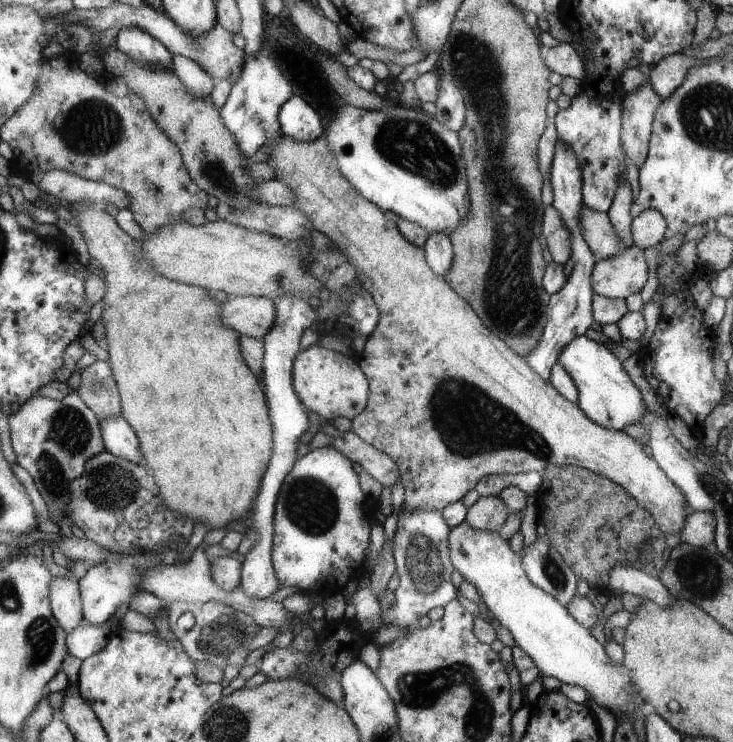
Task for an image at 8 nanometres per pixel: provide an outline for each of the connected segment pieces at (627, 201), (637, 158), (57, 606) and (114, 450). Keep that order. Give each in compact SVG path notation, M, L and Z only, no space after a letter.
M622 178L622 186L618 187L617 198L614 199L613 206L609 208L607 214L612 223L612 228L614 228L614 232L620 238L620 242L627 247L633 245L631 235L633 216L630 214L632 202L632 189L630 189L630 184Z
M650 80L642 88L636 88L636 92L625 92L622 100L622 145L625 146L626 156L638 169L647 158L654 115L657 114L661 102L662 98L654 92Z
M75 576L52 578L50 601L53 615L57 617L58 624L66 634L72 632L74 628L90 625L90 622L82 614L80 585Z
M112 416L100 422L106 451L114 456L122 457L122 460L133 461L134 464L144 466L140 450L138 450L138 438L134 436L134 430L130 428L130 424L124 420L124 417Z

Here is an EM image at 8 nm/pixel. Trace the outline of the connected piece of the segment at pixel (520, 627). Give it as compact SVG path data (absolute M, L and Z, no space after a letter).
M466 522L454 526L449 535L449 545L454 570L476 586L487 610L534 661L542 677L552 676L562 683L584 688L588 698L612 714L616 721L630 718L634 724L635 705L644 704L644 698L638 694L638 686L630 678L628 668L624 664L614 664L605 645L600 644L557 597L526 578L520 552L514 552L504 540L504 556L496 556L496 536Z

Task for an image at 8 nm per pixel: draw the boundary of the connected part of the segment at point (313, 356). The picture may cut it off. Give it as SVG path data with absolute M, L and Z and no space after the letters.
M319 344L311 345L299 352L292 366L292 386L300 402L309 412L315 412L332 422L335 418L349 418L360 415L368 400L368 377L360 366L339 352L324 348Z

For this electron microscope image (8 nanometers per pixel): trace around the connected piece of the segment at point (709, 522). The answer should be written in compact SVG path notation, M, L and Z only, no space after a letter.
M693 511L686 517L686 524L680 530L680 540L696 548L709 547L714 540L715 528L716 520L712 512Z

